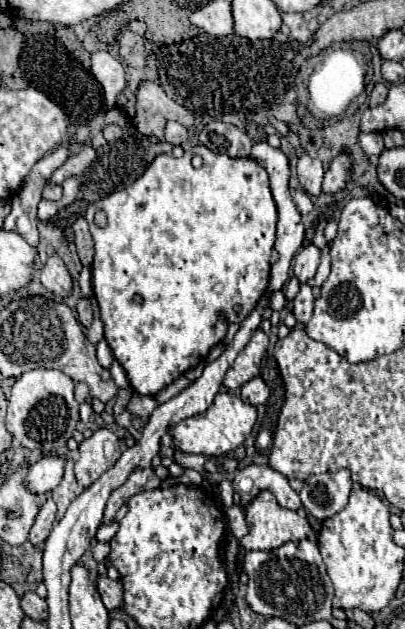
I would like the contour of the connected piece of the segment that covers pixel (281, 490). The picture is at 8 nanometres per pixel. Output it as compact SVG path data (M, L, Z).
M247 465L245 469L239 469L233 479L235 491L241 495L241 507L249 505L249 499L255 497L257 491L271 491L275 493L277 501L293 511L301 511L301 499L299 495L289 487L289 481L279 471L271 469L269 465Z

